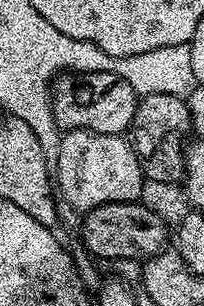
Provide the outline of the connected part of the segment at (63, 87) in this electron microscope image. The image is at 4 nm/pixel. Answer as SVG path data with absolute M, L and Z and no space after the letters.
M110 72L69 73L55 83L52 96L54 120L61 131L89 130L123 135L134 120L138 96L122 76Z

